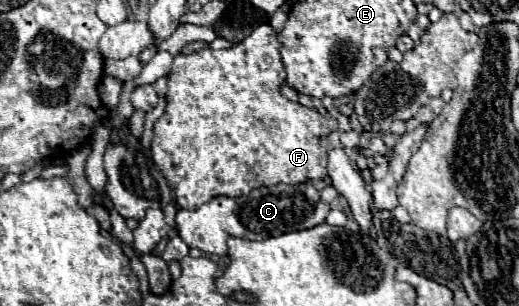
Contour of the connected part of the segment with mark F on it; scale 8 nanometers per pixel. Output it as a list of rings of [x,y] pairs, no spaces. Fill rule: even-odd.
[[[262,24],[258,26],[248,38],[244,38],[242,42],[234,44],[230,50],[212,50],[212,48],[204,48],[200,52],[194,54],[176,54],[172,68],[168,72],[168,92],[166,92],[166,110],[164,116],[160,116],[154,124],[154,138],[152,138],[152,160],[154,164],[160,168],[160,172],[164,174],[164,178],[168,180],[170,188],[174,190],[174,198],[178,202],[180,208],[184,210],[196,210],[198,206],[210,202],[216,196],[244,196],[248,192],[252,192],[254,188],[260,186],[274,186],[278,182],[286,182],[286,184],[300,184],[306,180],[322,180],[326,176],[326,154],[328,154],[328,134],[330,134],[330,122],[318,114],[312,108],[306,108],[298,102],[290,102],[280,94],[280,86],[286,82],[286,72],[284,72],[284,64],[280,58],[280,44],[276,40],[276,32],[270,24]]]

